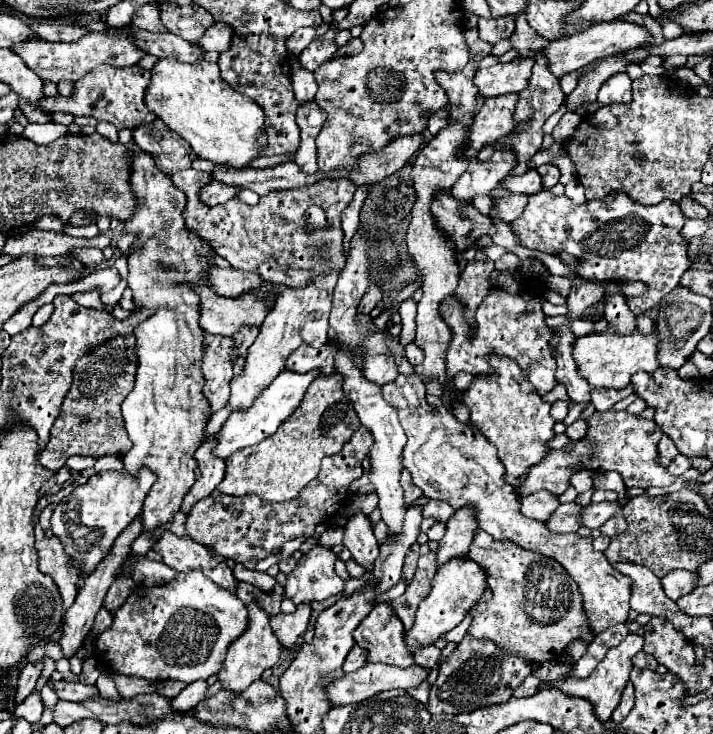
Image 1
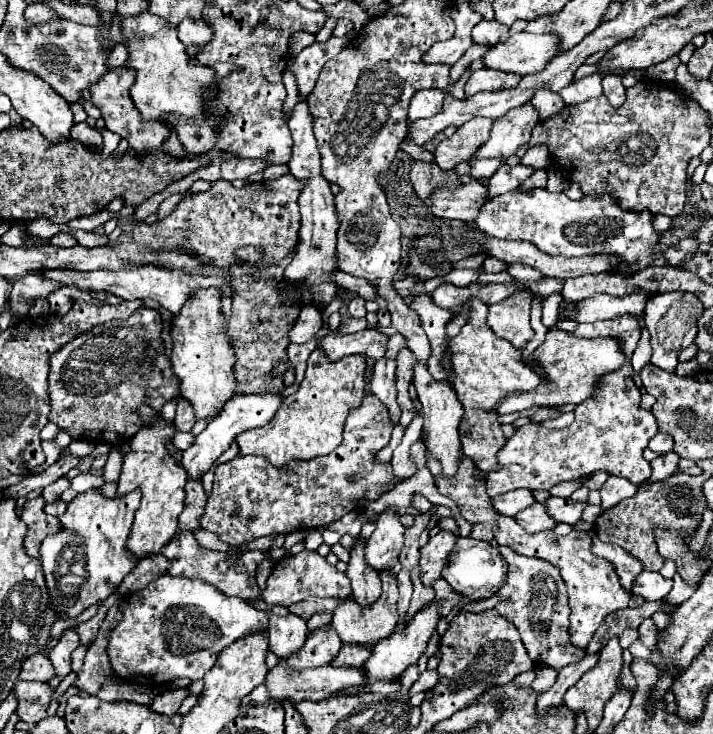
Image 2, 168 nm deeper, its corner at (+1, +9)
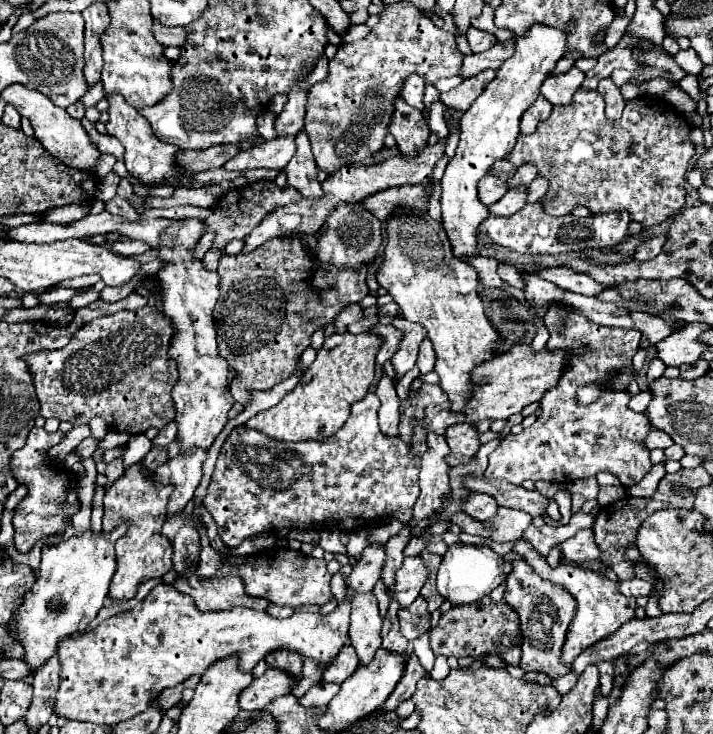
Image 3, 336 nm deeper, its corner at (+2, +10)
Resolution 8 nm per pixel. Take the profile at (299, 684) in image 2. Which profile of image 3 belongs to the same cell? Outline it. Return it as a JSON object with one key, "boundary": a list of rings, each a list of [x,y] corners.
{"boundary":[[[267,668],[263,676],[255,678],[245,692],[241,692],[241,708],[243,710],[263,710],[269,702],[279,696],[293,692],[299,684],[299,678],[293,678],[289,672],[281,668]]]}

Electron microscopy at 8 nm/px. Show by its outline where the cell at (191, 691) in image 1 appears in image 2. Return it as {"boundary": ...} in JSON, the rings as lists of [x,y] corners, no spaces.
{"boundary":[[[174,689],[174,691],[168,691],[168,693],[162,693],[158,697],[154,697],[154,701],[150,703],[150,709],[154,713],[160,713],[160,715],[166,715],[166,717],[172,717],[180,703],[188,697],[188,689]]]}

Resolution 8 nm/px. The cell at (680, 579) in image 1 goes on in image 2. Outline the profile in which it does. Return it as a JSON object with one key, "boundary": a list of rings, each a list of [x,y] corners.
{"boundary":[[[642,571],[634,579],[634,587],[630,589],[632,595],[640,595],[646,601],[660,601],[672,589],[672,581],[664,579],[660,573]]]}

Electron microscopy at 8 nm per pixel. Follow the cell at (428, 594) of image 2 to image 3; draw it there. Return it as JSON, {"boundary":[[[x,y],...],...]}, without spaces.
{"boundary":[[[419,596],[409,608],[403,608],[399,612],[399,622],[401,622],[401,634],[407,640],[413,640],[417,636],[421,636],[431,624],[431,614],[427,610],[427,600],[423,596]]]}

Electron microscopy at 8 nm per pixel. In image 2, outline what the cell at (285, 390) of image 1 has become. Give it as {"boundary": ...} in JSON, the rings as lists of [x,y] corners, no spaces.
{"boundary":[[[264,393],[264,395],[236,395],[232,397],[226,407],[222,409],[222,413],[218,417],[214,417],[210,421],[210,425],[196,437],[194,445],[190,445],[184,453],[182,459],[178,461],[178,465],[182,465],[188,473],[188,479],[202,479],[202,475],[212,467],[212,463],[230,447],[232,439],[248,429],[254,427],[262,427],[266,423],[270,423],[270,419],[274,417],[274,413],[278,411],[282,403],[282,395],[280,393]]]}

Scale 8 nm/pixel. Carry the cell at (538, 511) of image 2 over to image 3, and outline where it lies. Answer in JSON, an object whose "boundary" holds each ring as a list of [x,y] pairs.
{"boundary":[[[501,508],[501,512],[497,512],[497,516],[493,516],[493,520],[487,520],[487,522],[477,522],[465,512],[457,512],[455,516],[451,516],[451,522],[457,524],[467,534],[489,536],[497,542],[513,542],[513,540],[519,540],[523,532],[531,526],[533,516],[521,510]]]}

